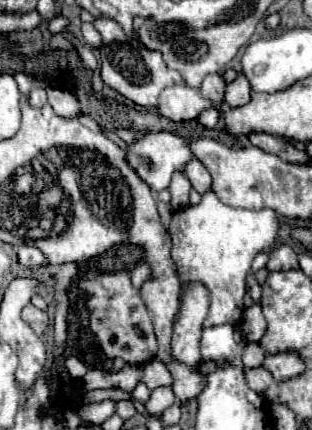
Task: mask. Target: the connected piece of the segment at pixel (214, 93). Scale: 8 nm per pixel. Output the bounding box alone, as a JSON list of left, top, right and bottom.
[200,73,224,103]

